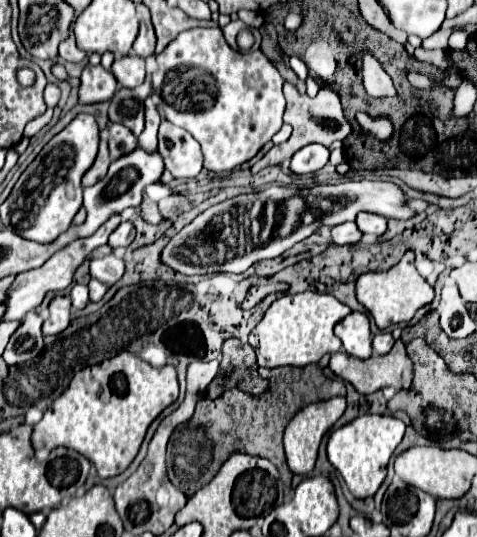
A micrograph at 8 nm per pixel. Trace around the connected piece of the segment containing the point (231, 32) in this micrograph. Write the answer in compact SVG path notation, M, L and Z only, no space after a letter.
M237 19L237 21L231 21L229 25L223 27L223 35L225 35L227 43L229 43L233 49L239 49L237 43L235 43L235 39L237 39L237 33L239 33L241 29L247 29L247 25L245 25L243 21L239 21L239 19Z

